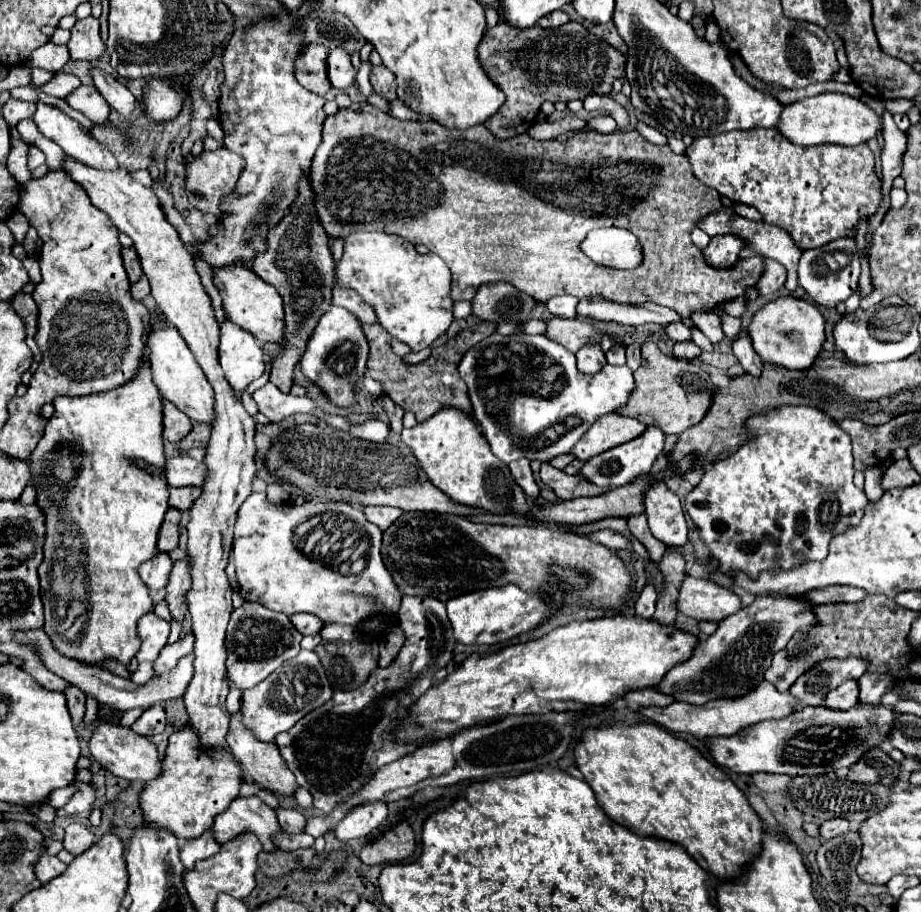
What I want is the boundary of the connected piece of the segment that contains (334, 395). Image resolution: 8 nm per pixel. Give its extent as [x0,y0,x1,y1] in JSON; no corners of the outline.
[300,307,368,409]

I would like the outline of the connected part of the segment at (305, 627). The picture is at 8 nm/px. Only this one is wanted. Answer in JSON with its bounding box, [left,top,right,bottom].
[290,613,324,635]

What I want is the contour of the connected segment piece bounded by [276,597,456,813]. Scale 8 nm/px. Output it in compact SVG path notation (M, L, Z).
M402 597L398 619L406 641L390 667L378 667L368 681L354 691L338 691L332 703L308 713L288 729L288 733L276 737L276 745L298 785L310 791L314 807L322 813L332 813L336 805L356 795L380 767L418 747L416 743L396 745L390 733L404 719L408 705L432 687L432 675L448 665L456 639L444 603L434 597Z

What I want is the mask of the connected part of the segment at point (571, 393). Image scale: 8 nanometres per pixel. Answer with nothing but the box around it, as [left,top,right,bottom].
[458,333,634,463]

